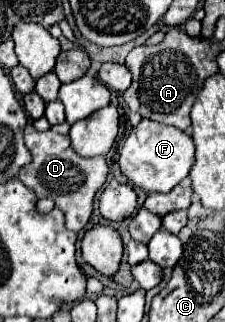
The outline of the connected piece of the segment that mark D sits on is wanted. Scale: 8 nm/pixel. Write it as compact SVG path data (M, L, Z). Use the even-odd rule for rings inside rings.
M28 123L24 129L24 141L26 147L32 151L32 163L28 163L20 171L20 181L26 187L30 187L38 195L38 199L42 197L54 199L56 207L62 209L66 215L66 227L70 231L80 231L92 215L92 203L96 191L106 183L108 177L106 159L104 157L84 159L76 155L76 151L72 149L68 135L60 135L54 131L40 133L32 127L32 123Z

